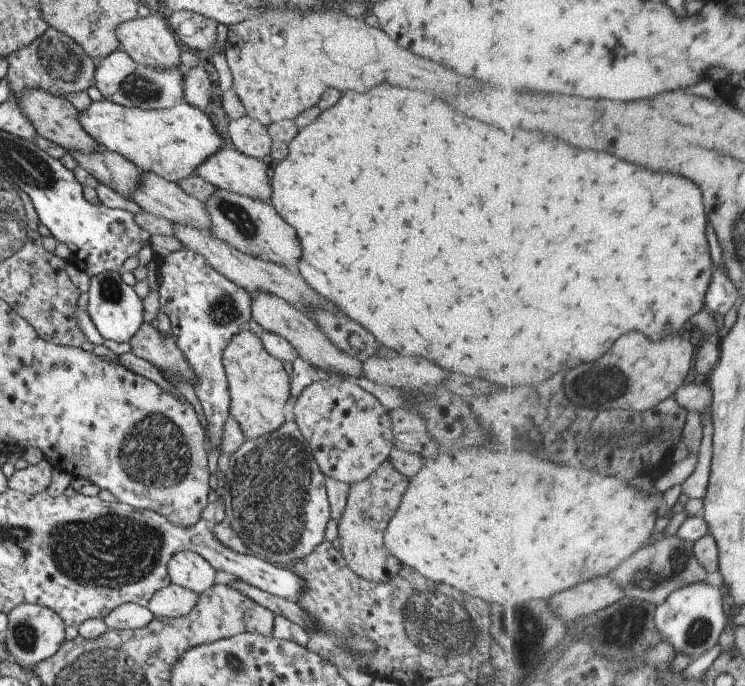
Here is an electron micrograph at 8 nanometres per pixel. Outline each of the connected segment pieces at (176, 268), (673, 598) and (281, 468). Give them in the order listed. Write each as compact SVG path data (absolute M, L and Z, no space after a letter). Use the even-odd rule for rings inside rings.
M187 249L164 256L159 276L158 303L170 322L171 338L194 376L192 388L206 420L204 436L210 444L209 450L217 448L221 452L220 436L230 416L222 352L231 337L247 327L251 318L250 294L213 270L202 254Z
M710 580L699 581L672 592L656 607L654 622L665 641L669 641L680 654L687 654L694 660L719 642L728 622L727 608L728 598L719 585Z
M284 421L277 430L247 439L231 453L228 468L222 479L225 480L220 496L225 513L222 522L238 534L251 554L259 558L265 557L271 564L290 568L296 560L309 554L324 539L323 531L330 518L324 477L295 421Z

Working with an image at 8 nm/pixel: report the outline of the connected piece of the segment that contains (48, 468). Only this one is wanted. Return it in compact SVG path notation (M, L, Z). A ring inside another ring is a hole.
M44 458L35 465L27 465L20 470L14 470L7 479L8 488L24 495L45 493L51 480L52 466Z

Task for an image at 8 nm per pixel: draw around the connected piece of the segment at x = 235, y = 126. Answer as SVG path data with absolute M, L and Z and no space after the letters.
M243 115L228 122L228 138L231 146L244 155L266 161L269 157L271 139L266 126L250 116Z

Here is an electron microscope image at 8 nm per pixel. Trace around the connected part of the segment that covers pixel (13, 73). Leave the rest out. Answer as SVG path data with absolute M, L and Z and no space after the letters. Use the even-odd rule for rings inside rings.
M48 27L33 42L14 50L6 56L8 69L5 82L8 83L9 98L18 101L18 95L25 90L42 90L56 97L87 91L93 85L96 69L91 57L70 37L57 29Z

